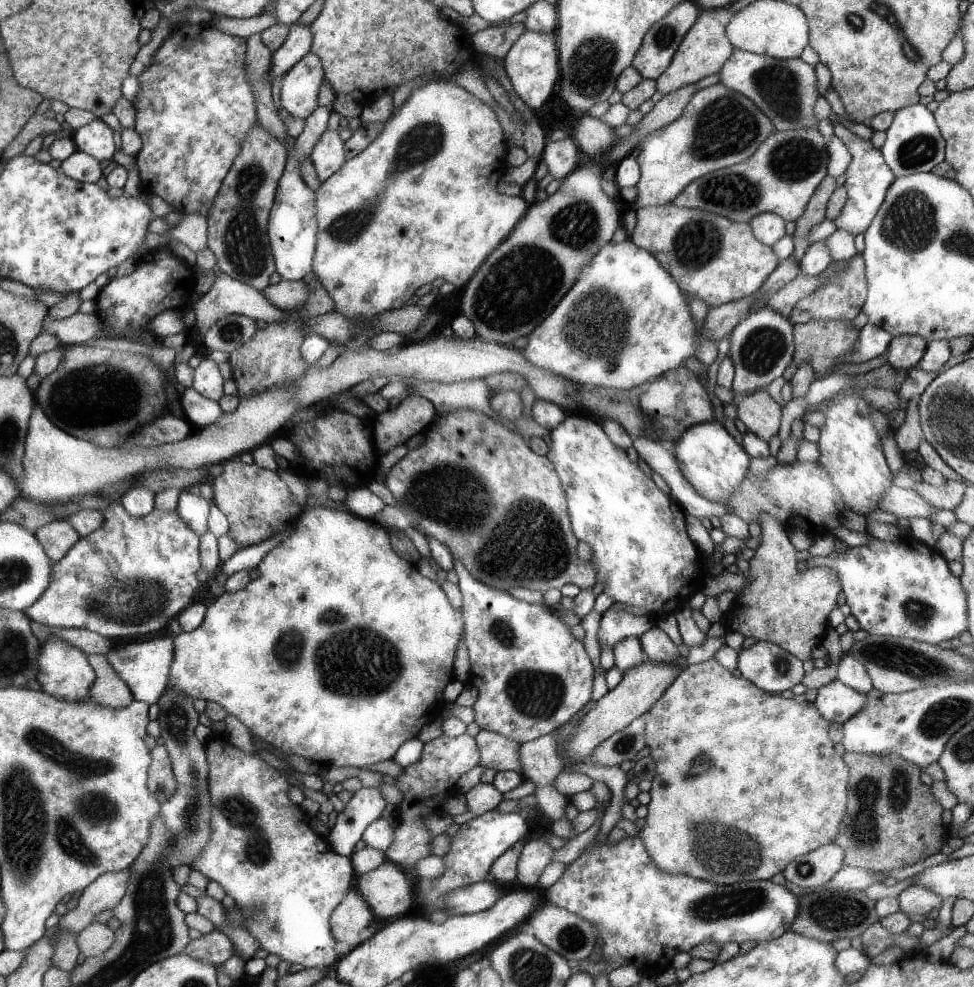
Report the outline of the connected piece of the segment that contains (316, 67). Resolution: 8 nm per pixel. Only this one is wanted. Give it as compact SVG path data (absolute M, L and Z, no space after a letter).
M305 54L281 79L282 106L292 116L307 119L315 112L320 85L326 74L319 55Z

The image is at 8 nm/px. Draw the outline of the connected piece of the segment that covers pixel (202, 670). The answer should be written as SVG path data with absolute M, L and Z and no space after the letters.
M305 508L292 522L293 533L276 545L257 565L258 578L251 580L242 590L224 592L207 607L202 625L189 633L175 637L175 660L169 671L168 689L176 687L188 696L203 698L207 702L219 702L230 715L245 724L251 735L255 735L277 748L285 755L298 754L305 759L326 766L370 766L383 760L390 760L403 742L418 737L424 724L430 722L438 712L443 712L448 702L442 696L448 682L454 680L454 654L458 640L465 627L464 615L454 610L446 598L446 592L438 581L424 578L410 561L402 560L390 546L388 532L374 521L361 519L348 511L334 509Z

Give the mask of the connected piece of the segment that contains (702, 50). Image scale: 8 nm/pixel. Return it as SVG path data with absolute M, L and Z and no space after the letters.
M718 7L715 9L703 8L698 20L692 25L690 32L683 38L668 68L655 80L655 87L663 95L674 92L680 87L696 83L706 76L718 73L724 64L735 52L735 46L728 40L727 26L731 22L732 15L728 9Z

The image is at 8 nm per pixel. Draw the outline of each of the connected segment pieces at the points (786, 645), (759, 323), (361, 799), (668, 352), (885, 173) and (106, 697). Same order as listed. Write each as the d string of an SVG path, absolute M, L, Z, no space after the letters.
M760 514L762 539L754 556L748 561L750 568L745 573L749 582L739 591L735 605L724 614L721 623L727 633L738 631L746 638L752 636L759 641L770 641L791 652L801 661L812 660L813 651L818 648L829 628L828 615L836 608L836 596L843 590L839 574L832 567L810 567L798 569L798 552L790 539L788 531L770 514Z
M768 305L748 314L733 328L729 350L735 368L732 390L746 392L764 388L775 378L782 376L794 356L792 329L791 321Z
M362 787L356 791L346 808L338 813L327 837L335 853L350 857L364 829L382 814L386 804L379 787Z
M631 238L614 243L612 240L604 245L591 261L583 268L579 274L577 281L572 288L563 296L562 300L552 309L550 316L544 318L542 324L538 325L528 336L526 347L522 350L523 355L534 365L541 369L553 372L561 377L567 378L572 382L580 384L580 386L604 387L607 389L616 389L619 391L627 391L634 389L635 386L642 385L643 382L658 378L661 374L668 372L680 365L686 365L685 360L690 357L696 357L702 364L708 367L718 356L718 343L706 338L703 335L703 326L696 324L693 316L690 314L690 303L676 282L675 277L664 268L649 250L639 247Z
M832 111L828 118L833 123L834 136L844 142L852 158L845 172L847 177L847 181L845 182L847 204L844 205L844 208L840 211L838 218L835 218L834 222L838 229L846 229L852 236L856 236L870 228L870 224L874 220L875 214L878 212L888 188L894 184L897 176L890 169L887 159L883 157L881 150L876 149L870 139L862 139L846 129L843 124L837 121L837 114L835 112Z
M89 655L98 678L90 690L90 698L109 707L127 707L134 700L130 685L115 671L106 655Z

